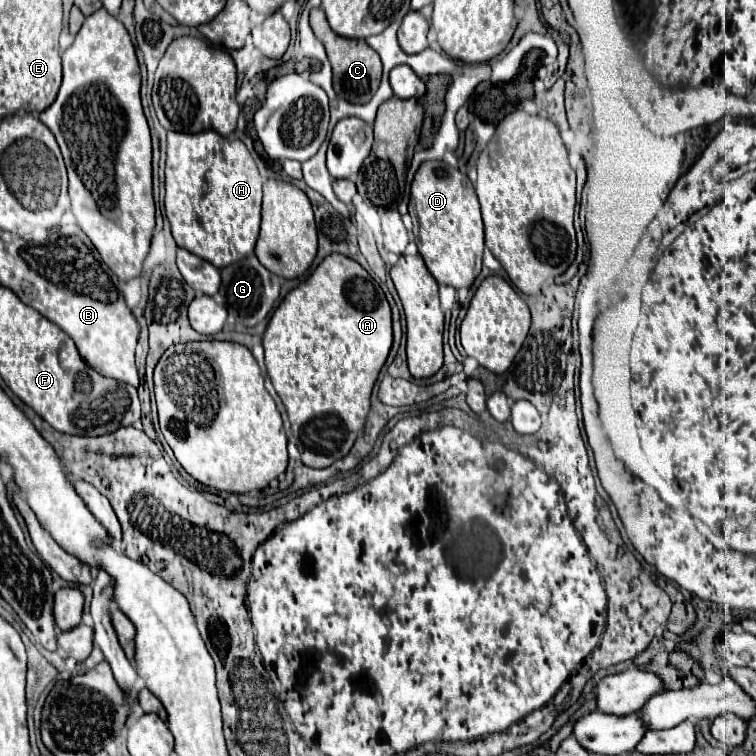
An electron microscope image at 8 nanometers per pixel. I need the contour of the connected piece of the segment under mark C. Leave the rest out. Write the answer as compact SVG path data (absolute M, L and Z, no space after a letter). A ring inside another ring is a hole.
M314 8L310 12L310 26L314 30L314 34L318 36L318 40L326 46L328 52L328 60L332 64L334 70L334 90L336 94L352 104L366 104L378 90L380 86L380 78L382 78L382 62L376 50L372 50L366 40L350 40L350 38L342 38L340 34L334 34L334 30L330 28L324 10L322 8Z

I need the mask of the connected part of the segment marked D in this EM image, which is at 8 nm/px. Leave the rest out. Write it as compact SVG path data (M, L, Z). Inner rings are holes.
M424 162L418 168L418 174L414 176L410 188L408 213L412 218L412 232L416 239L418 252L430 274L436 278L438 284L448 284L458 288L468 288L476 280L476 276L482 270L482 252L484 252L484 226L480 218L480 204L474 192L472 182L466 174L462 174L458 168L448 166L446 162Z

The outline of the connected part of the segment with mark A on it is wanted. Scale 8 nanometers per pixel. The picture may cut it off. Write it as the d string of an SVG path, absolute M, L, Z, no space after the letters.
M330 254L306 282L286 294L266 326L262 344L268 376L286 406L302 462L310 468L328 468L350 452L356 432L362 430L374 382L392 346L392 316L382 288L356 260Z

